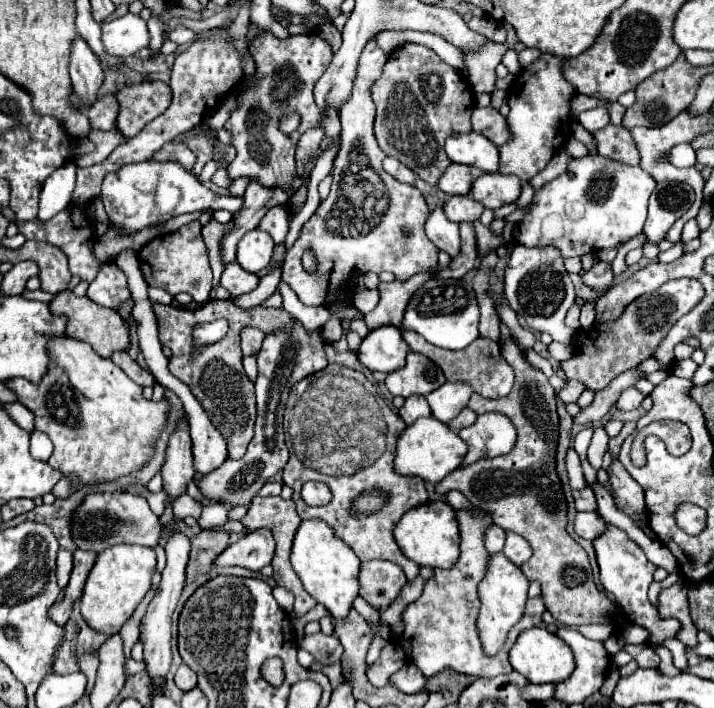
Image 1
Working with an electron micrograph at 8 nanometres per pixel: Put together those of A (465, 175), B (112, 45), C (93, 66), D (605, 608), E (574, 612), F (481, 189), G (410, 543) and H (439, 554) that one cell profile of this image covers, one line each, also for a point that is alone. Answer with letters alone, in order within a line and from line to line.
A
B
C
D E
F
G H

